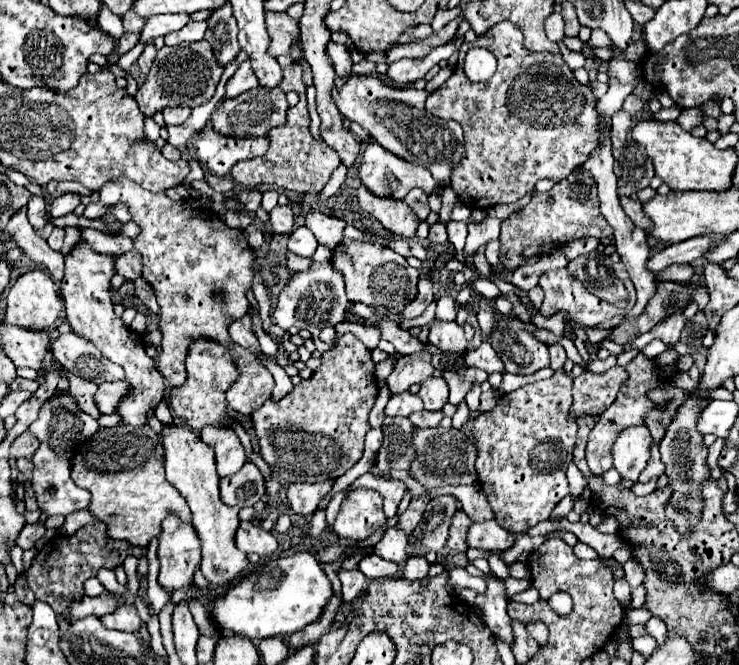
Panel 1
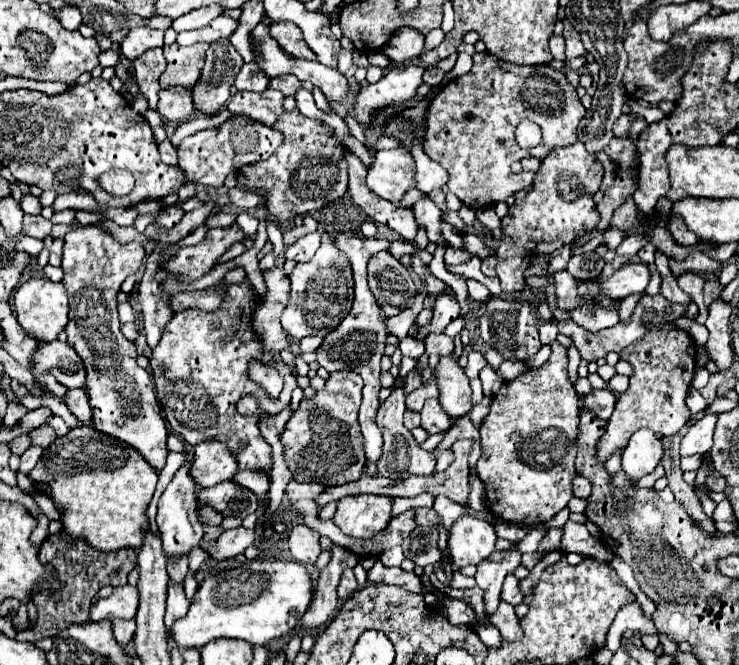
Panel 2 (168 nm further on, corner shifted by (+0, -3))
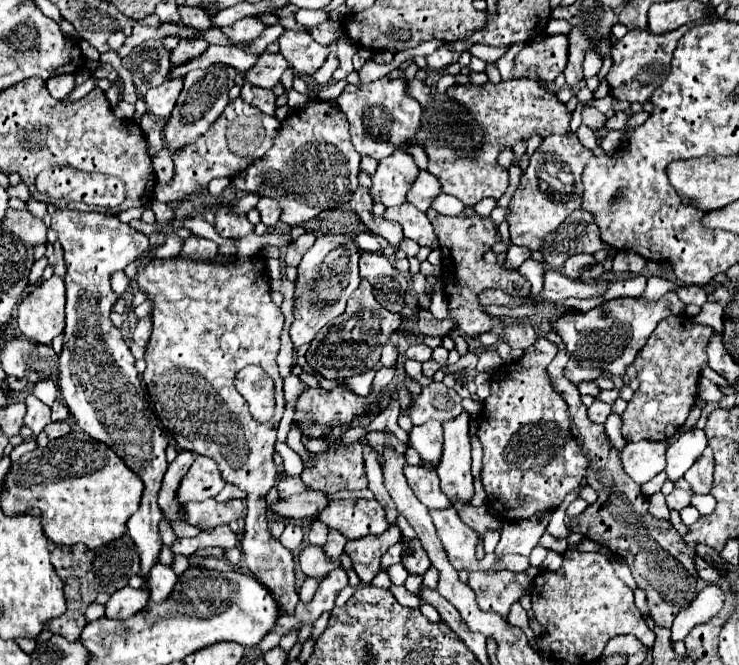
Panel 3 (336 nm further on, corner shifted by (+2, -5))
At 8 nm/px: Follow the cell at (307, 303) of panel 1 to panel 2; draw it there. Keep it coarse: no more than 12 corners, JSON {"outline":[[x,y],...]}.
{"outline":[[324,233],[290,275],[282,327],[326,337],[350,313],[352,267]]}

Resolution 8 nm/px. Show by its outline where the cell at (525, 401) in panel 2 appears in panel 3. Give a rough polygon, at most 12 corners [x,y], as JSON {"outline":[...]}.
{"outline":[[546,337],[492,375],[482,485],[506,519],[586,475]]}

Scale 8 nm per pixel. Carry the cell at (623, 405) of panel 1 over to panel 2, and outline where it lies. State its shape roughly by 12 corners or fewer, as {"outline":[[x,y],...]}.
{"outline":[[662,323],[620,353],[630,385],[596,443],[604,464],[642,427],[690,419],[692,337]]}

